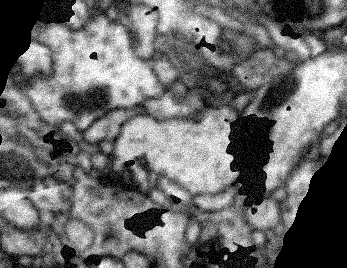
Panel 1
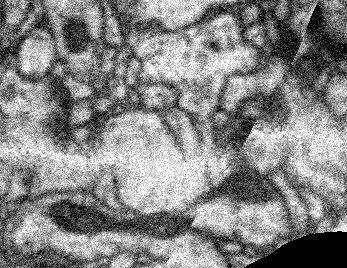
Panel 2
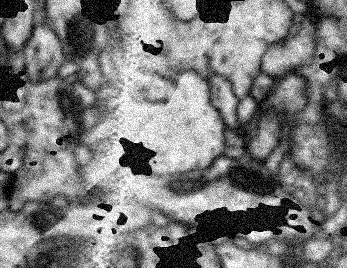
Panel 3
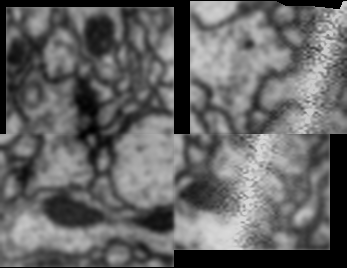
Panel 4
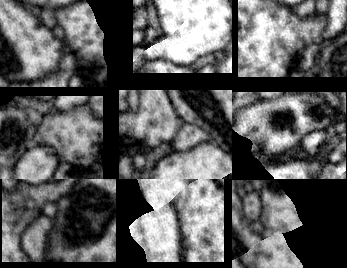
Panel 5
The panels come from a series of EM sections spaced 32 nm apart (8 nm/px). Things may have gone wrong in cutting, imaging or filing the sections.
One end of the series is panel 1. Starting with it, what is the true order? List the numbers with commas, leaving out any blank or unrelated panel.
1, 3, 4, 2, 5

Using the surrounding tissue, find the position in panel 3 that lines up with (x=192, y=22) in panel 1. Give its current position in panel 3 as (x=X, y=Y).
(x=315, y=97)

